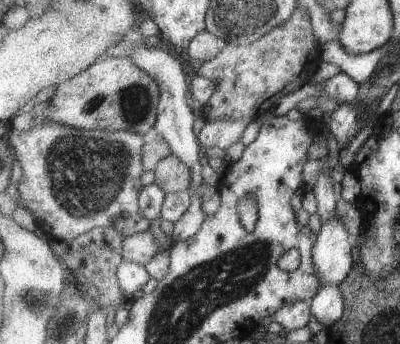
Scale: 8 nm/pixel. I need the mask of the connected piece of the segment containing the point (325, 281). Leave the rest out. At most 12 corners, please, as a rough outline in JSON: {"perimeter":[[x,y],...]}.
{"perimeter":[[338,215],[313,248],[320,289],[341,285],[355,266],[354,239]]}

